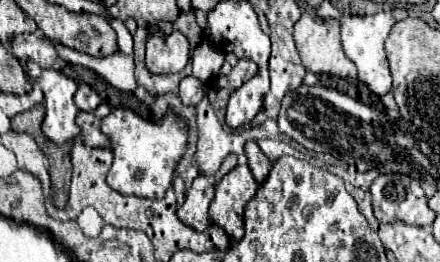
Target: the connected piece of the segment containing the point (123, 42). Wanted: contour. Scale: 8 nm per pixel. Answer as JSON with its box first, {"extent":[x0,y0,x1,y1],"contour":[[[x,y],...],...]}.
{"extent":[106,16,132,54],"contour":[[[106,16],[106,20],[110,22],[110,26],[112,26],[114,32],[116,32],[118,50],[124,52],[124,54],[132,54],[132,34],[130,34],[128,28],[124,26],[124,22],[118,20],[118,18],[112,18],[112,16]]]}

